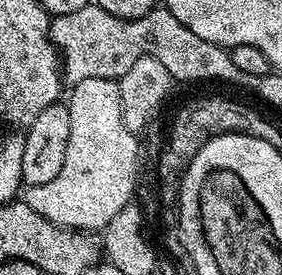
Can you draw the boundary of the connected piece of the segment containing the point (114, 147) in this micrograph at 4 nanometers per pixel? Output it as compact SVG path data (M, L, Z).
M115 79L80 80L69 94L72 133L68 135L64 164L50 183L25 187L24 201L30 205L32 212L57 226L83 232L101 231L108 220L120 212L120 208L131 205L133 198L130 197L138 182L140 138L128 132L128 124L124 124L120 88Z

